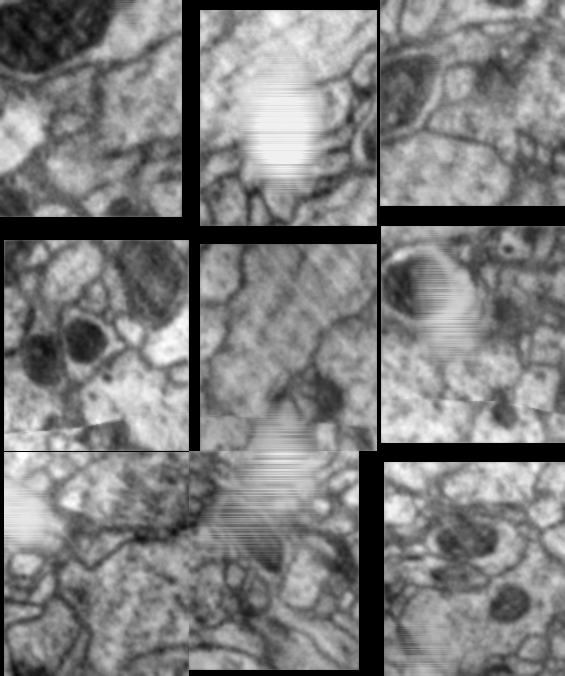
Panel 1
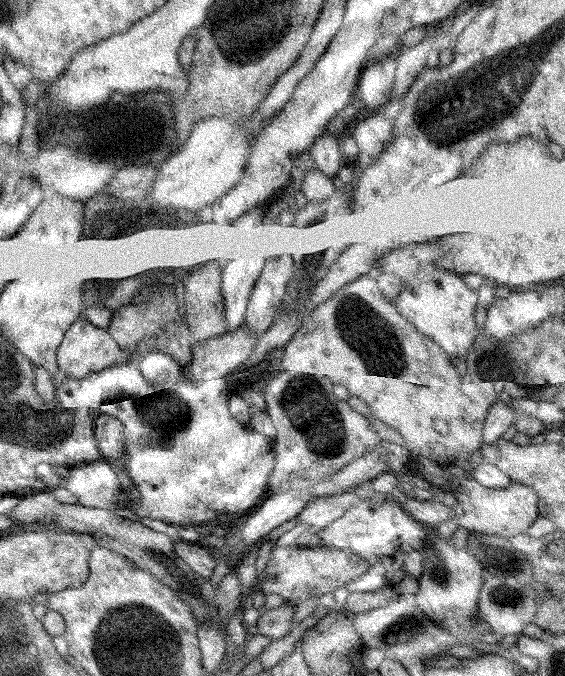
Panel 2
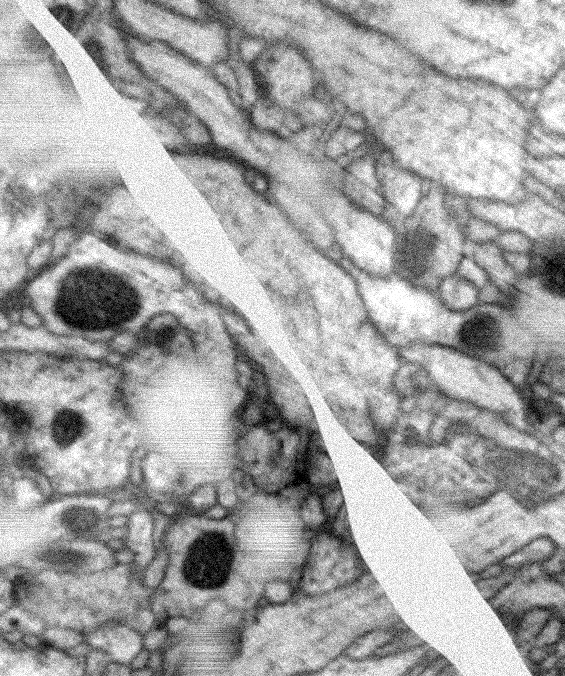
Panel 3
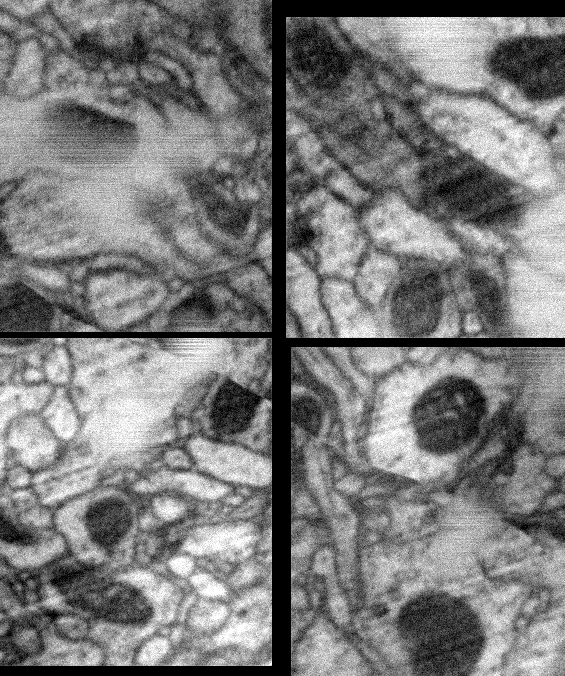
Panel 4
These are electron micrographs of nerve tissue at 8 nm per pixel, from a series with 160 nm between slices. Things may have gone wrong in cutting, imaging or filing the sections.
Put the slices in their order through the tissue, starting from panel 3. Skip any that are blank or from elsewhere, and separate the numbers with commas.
3, 1, 4, 2

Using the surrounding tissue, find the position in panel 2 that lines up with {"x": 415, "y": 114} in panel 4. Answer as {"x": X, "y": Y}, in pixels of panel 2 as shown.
{"x": 151, "y": 68}

